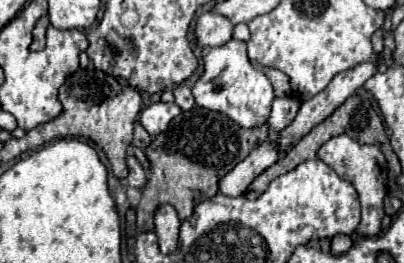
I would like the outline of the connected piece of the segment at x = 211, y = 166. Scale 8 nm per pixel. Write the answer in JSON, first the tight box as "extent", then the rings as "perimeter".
{"extent":[136,108,268,232],"perimeter":[[[192,108],[188,112],[182,112],[180,116],[176,116],[170,124],[170,128],[158,136],[154,136],[154,140],[150,142],[150,146],[146,148],[146,156],[152,162],[150,168],[150,178],[148,184],[142,188],[142,200],[136,208],[136,226],[140,232],[154,232],[154,212],[160,204],[172,204],[178,210],[180,218],[188,218],[192,214],[192,204],[210,198],[214,194],[218,194],[218,186],[220,180],[238,164],[242,162],[258,144],[262,144],[268,138],[268,126],[260,126],[260,128],[240,128],[234,120],[230,120],[228,116],[220,114],[220,112],[212,112],[206,108]]]}

